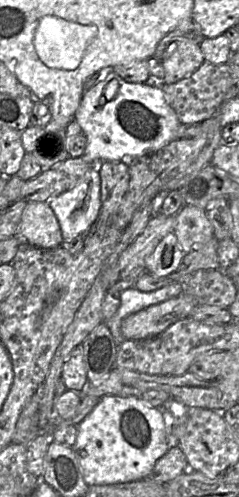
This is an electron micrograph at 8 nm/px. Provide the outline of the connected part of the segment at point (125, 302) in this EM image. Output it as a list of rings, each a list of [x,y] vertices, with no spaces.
[[[168,286],[155,291],[140,291],[136,288],[127,288],[121,293],[120,305],[115,314],[106,321],[116,345],[120,345],[124,338],[121,333],[121,324],[128,315],[145,309],[149,306],[162,303],[169,298]]]

